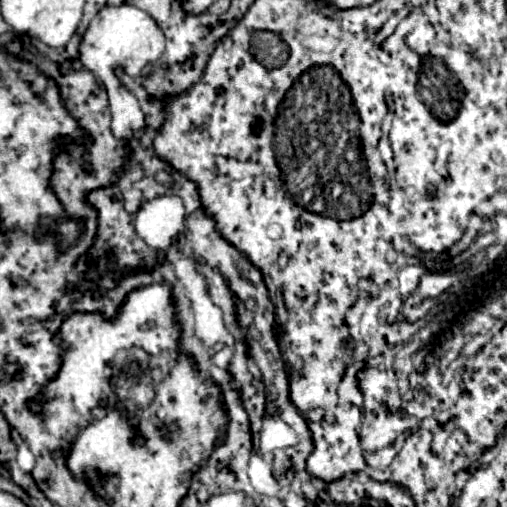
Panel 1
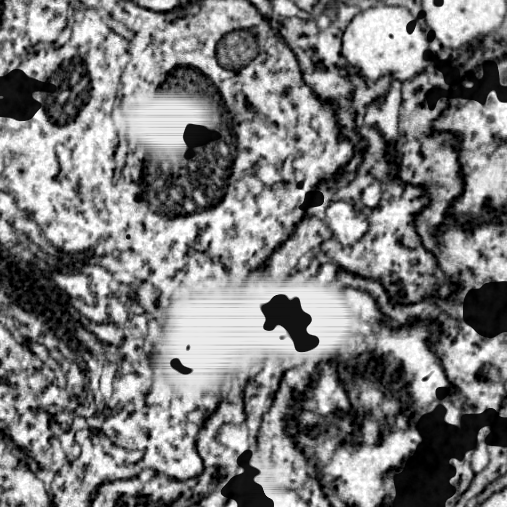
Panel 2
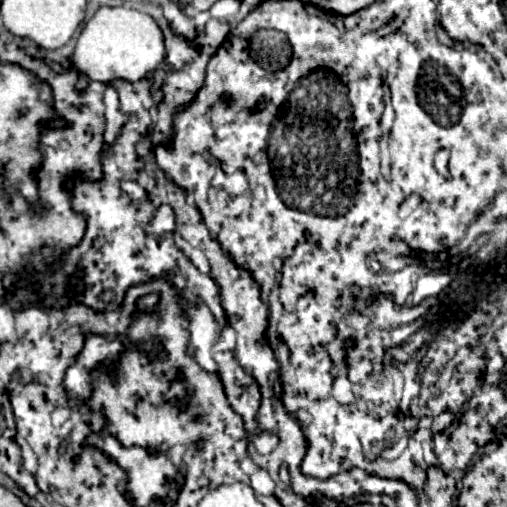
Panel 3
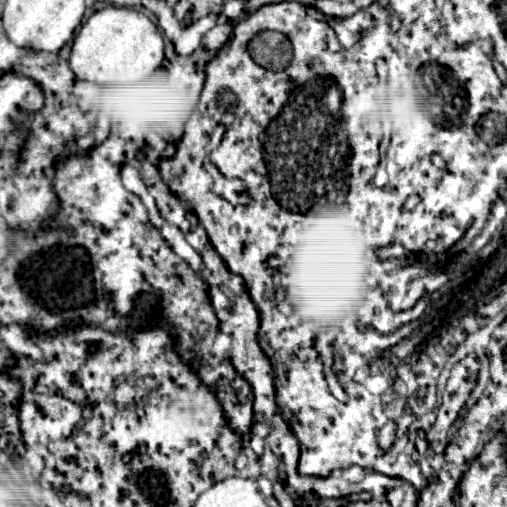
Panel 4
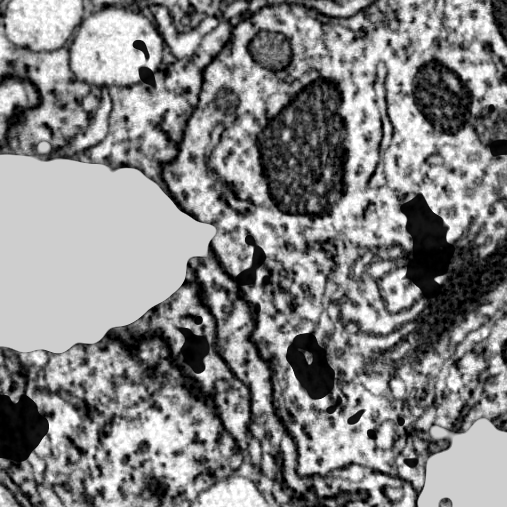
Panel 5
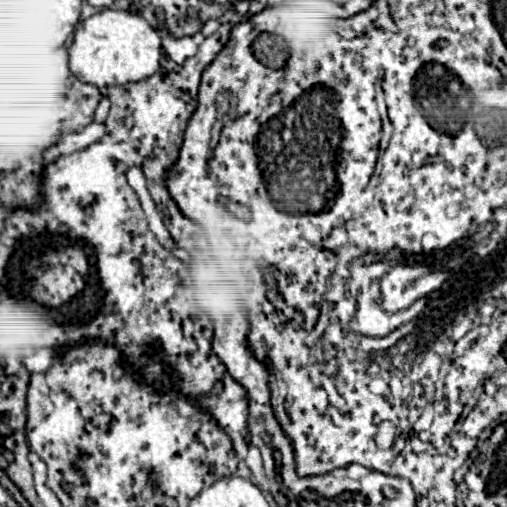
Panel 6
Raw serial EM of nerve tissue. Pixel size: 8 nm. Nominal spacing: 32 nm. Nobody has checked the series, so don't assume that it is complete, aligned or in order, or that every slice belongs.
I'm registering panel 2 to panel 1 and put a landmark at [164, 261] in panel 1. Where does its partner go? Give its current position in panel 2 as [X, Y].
[342, 261]

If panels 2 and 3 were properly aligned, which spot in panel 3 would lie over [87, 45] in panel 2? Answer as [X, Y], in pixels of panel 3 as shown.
[419, 45]

